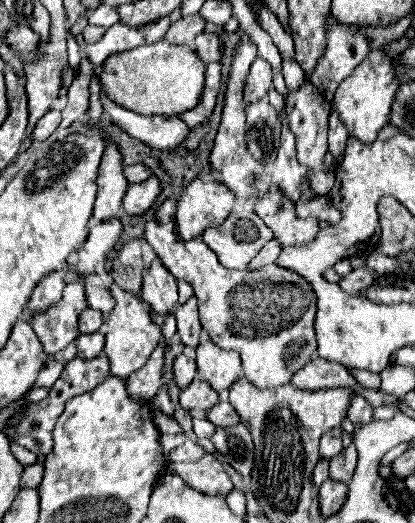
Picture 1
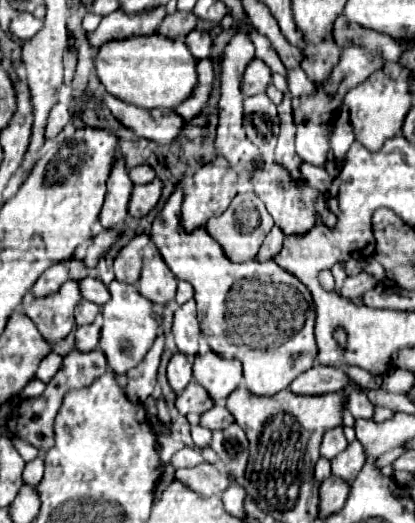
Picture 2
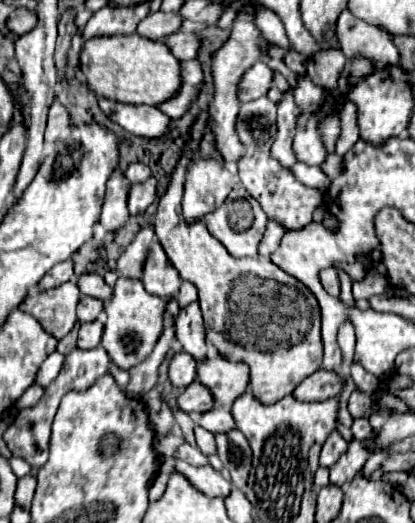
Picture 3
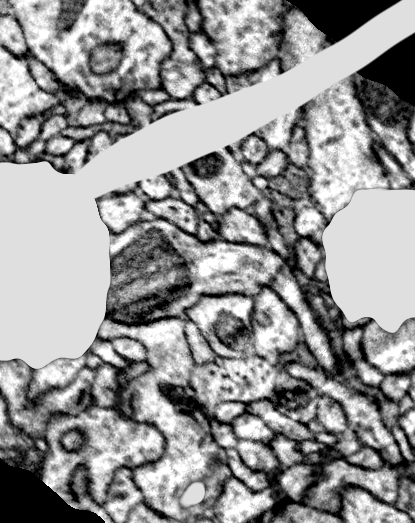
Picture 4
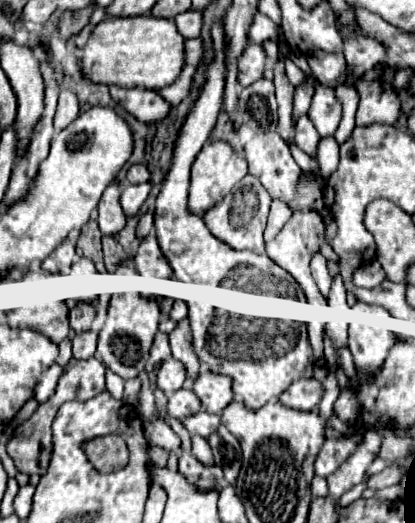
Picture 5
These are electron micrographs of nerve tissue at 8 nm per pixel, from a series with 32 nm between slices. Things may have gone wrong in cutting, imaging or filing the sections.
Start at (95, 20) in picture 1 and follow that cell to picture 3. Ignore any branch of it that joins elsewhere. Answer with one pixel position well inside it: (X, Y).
(93, 4)

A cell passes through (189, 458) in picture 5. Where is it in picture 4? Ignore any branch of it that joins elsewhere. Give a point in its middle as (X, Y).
(54, 126)

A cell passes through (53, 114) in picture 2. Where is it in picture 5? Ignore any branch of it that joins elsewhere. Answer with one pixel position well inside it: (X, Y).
(67, 113)

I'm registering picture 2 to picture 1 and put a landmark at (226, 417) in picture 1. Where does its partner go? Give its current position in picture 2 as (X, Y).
(225, 420)

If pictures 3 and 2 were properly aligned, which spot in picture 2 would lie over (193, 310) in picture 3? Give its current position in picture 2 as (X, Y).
(187, 312)

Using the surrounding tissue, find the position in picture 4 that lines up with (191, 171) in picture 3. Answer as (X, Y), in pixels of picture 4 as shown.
(292, 319)

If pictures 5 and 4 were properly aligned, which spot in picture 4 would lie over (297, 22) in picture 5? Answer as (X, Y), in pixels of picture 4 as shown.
(340, 476)

